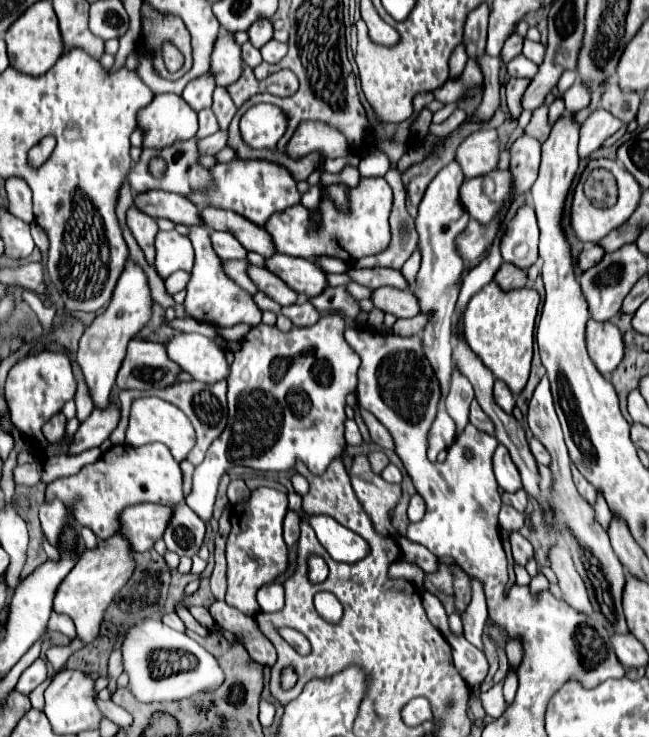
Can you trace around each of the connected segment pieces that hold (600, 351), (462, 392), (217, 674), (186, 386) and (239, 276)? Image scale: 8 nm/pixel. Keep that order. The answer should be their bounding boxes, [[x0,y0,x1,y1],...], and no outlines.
[[585,319,623,377],[445,367,473,433],[121,619,221,703],[119,381,227,465],[223,259,257,295]]

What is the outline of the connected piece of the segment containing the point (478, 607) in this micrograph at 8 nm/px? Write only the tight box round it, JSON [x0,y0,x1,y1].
[461,579,487,651]

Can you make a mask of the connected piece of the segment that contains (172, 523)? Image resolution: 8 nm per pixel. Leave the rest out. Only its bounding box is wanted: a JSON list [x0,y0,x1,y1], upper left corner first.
[163,503,205,557]

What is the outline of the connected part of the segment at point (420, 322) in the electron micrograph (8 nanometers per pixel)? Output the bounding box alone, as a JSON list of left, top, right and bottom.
[393,315,425,335]

